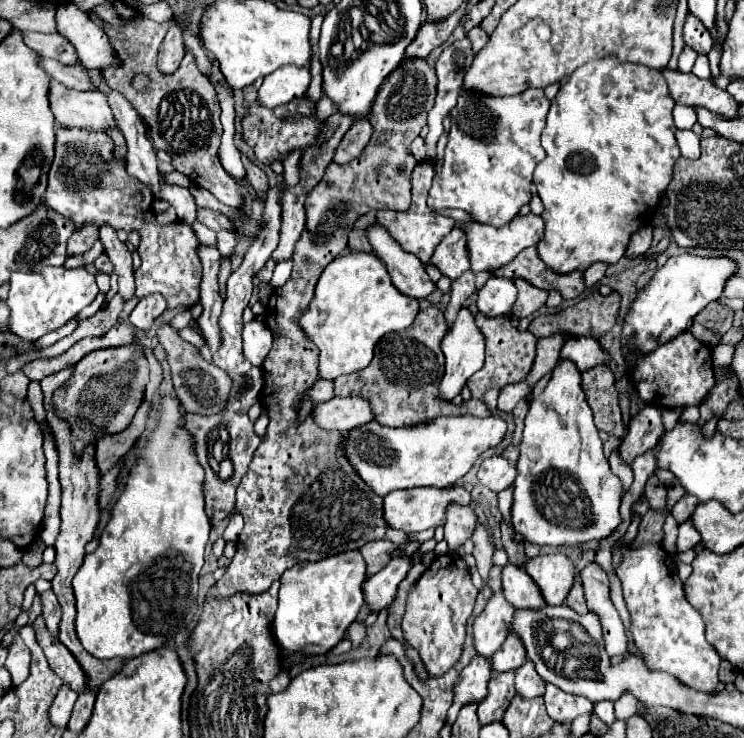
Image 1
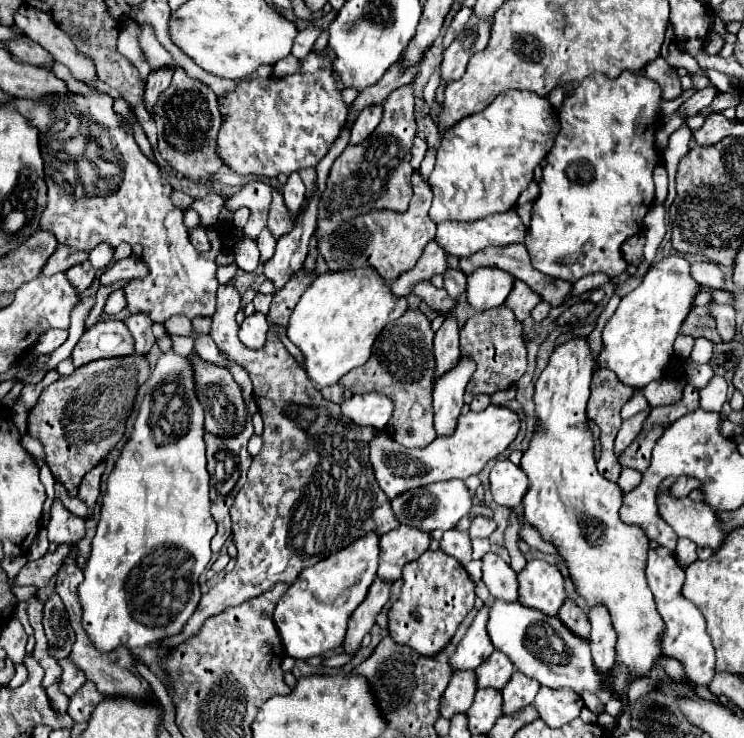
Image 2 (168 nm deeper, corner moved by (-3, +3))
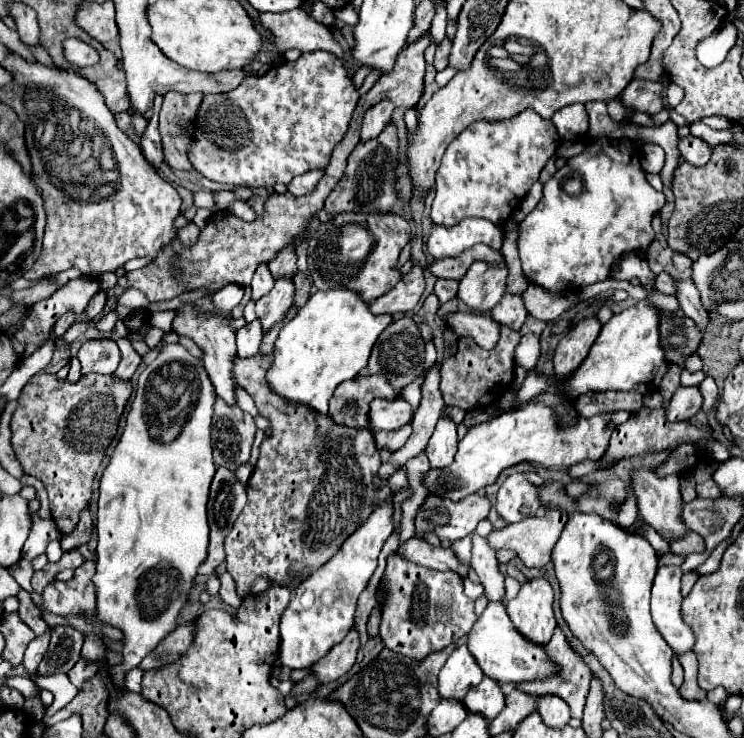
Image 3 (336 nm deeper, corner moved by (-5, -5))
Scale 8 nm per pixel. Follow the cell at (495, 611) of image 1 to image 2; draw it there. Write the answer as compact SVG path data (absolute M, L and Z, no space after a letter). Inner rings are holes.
M485 603L471 627L467 629L465 637L459 641L455 655L451 657L453 661L453 669L477 669L477 665L481 665L491 653L493 653L493 643L489 641L489 633L487 633L487 619L489 619L489 605Z

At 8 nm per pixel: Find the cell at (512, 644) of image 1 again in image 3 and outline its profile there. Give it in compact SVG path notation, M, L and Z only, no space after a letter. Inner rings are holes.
M485 677L475 689L469 689L469 693L463 697L463 705L469 713L493 721L505 705L501 685L497 681L491 681L491 677Z

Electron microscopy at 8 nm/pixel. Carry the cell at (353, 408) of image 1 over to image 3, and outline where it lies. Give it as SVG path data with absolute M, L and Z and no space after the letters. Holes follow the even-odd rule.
M401 397L395 401L375 399L371 403L369 421L371 421L373 431L399 429L399 427L411 423L411 419L413 419L413 407L407 401L403 401Z

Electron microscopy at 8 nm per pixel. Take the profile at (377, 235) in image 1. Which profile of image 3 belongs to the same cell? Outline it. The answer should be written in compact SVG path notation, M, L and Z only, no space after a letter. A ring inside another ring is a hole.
M457 311L457 313L447 315L447 321L459 337L461 335L471 337L475 341L475 345L479 345L481 349L493 349L499 341L501 325L497 321L493 321L489 315Z

